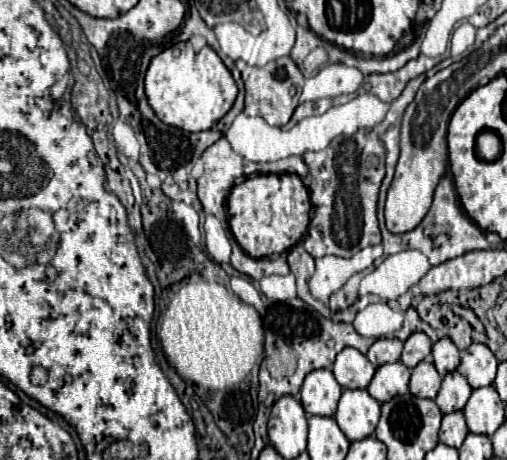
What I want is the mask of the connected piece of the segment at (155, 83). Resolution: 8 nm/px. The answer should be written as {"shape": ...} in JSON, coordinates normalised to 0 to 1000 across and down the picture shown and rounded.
{"shape":[[[349,91],[298,126],[286,157],[286,209],[318,265],[369,287],[396,287],[420,278],[452,243],[467,187],[416,100],[385,109],[377,91]]]}

